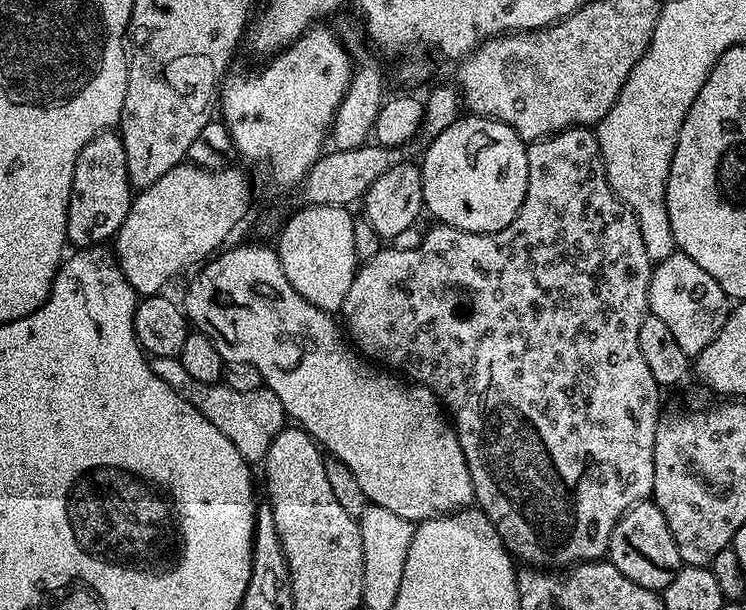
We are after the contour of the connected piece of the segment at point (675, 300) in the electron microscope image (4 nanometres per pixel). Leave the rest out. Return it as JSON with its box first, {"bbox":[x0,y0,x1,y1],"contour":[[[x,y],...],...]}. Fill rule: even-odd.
{"bbox":[648,250,730,358],"contour":[[[677,250],[653,267],[648,287],[648,311],[668,327],[678,347],[688,357],[695,358],[718,338],[730,311],[730,298],[694,258]]]}

